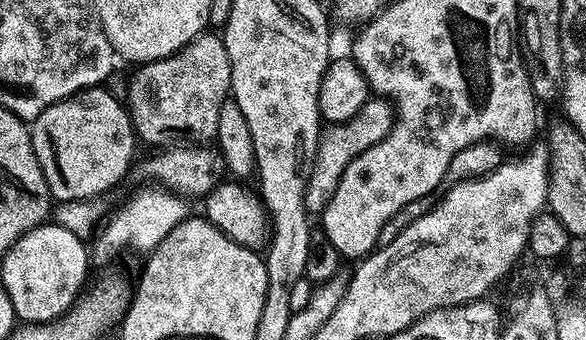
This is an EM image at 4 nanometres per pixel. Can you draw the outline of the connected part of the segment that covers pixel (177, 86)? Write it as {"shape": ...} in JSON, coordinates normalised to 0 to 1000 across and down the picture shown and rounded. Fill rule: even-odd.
{"shape":[[[350,91],[340,109],[333,109],[324,126],[317,126],[304,153],[294,156],[288,168],[278,168],[268,179],[247,179],[237,194],[239,203],[218,238],[218,297],[215,285],[215,318],[218,347],[225,353],[225,376],[230,379],[234,406],[241,418],[254,415],[259,432],[280,432],[288,421],[355,421],[367,406],[372,385],[372,326],[382,294],[392,285],[396,268],[396,212],[392,209],[392,162],[382,135],[381,106],[362,100],[362,91]]]}

